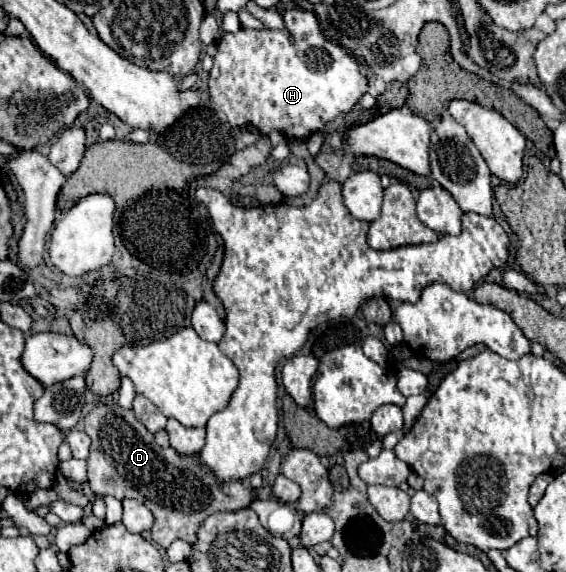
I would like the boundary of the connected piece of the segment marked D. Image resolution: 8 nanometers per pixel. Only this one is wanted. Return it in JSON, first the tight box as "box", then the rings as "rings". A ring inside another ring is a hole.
{"box":[83,405,257,549],"rings":[[[99,405],[87,413],[83,419],[85,433],[91,437],[91,453],[87,459],[87,477],[91,491],[95,495],[113,495],[117,499],[137,499],[143,505],[151,509],[155,515],[155,525],[151,529],[151,539],[163,549],[167,549],[175,539],[183,539],[187,543],[195,541],[195,529],[201,525],[201,521],[209,513],[217,511],[237,511],[243,507],[249,507],[257,497],[255,489],[245,481],[219,481],[213,471],[201,461],[201,457],[195,455],[181,455],[173,447],[159,447],[155,441],[155,435],[135,417],[135,413],[129,409],[121,409],[119,405]]]}

